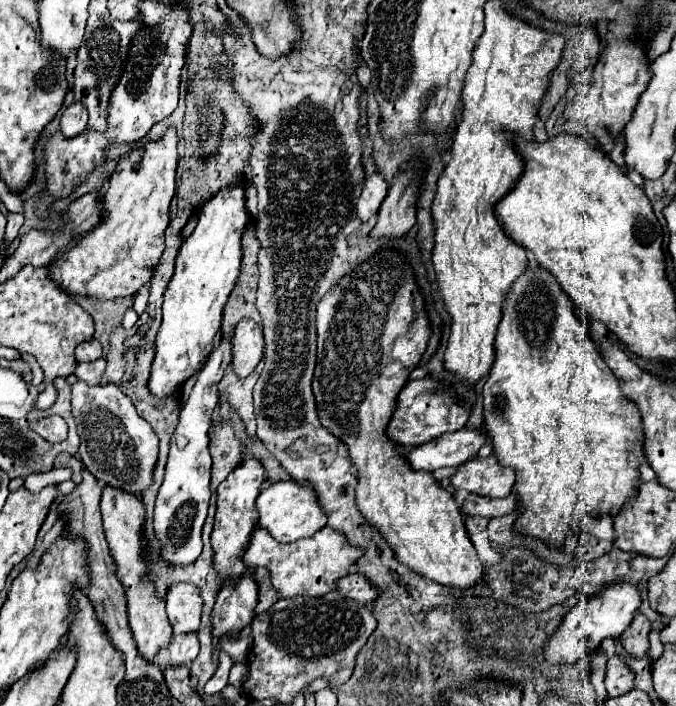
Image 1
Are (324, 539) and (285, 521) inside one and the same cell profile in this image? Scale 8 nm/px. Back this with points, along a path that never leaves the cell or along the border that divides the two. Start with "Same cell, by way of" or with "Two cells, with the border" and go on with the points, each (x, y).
Two cells, with the border (256, 527), (267, 530), (277, 542), (282, 543), (291, 543), (303, 538), (310, 538), (313, 534), (326, 527)

